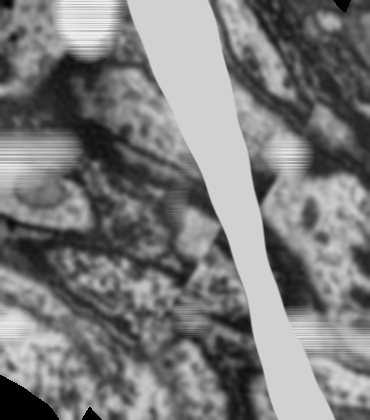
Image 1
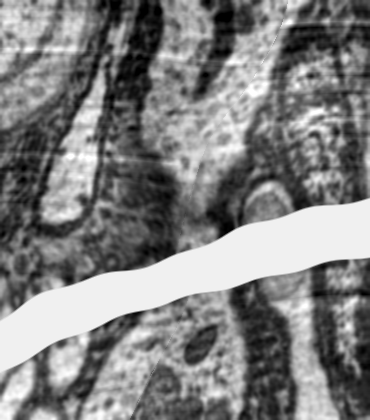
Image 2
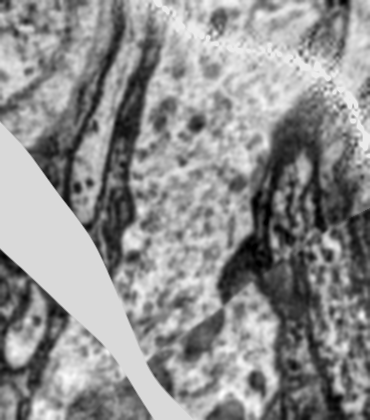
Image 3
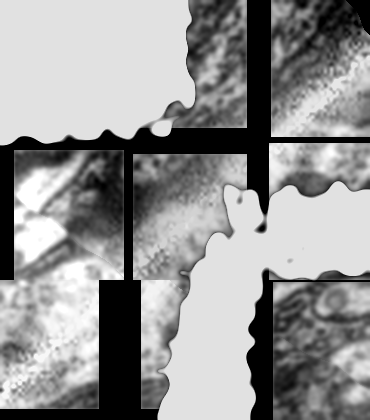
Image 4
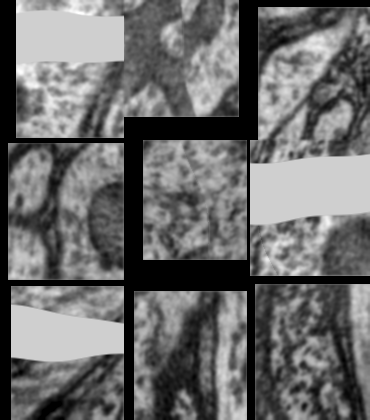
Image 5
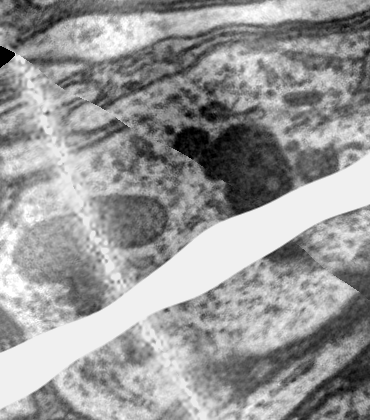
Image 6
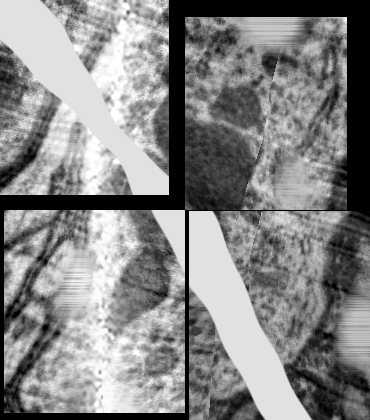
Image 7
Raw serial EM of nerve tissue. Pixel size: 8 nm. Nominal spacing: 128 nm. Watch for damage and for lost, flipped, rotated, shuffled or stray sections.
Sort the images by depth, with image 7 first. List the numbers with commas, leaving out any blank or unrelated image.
7, 6, 5, 4, 3, 2, 1

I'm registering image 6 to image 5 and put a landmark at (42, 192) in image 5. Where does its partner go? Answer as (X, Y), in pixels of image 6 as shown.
(6, 180)

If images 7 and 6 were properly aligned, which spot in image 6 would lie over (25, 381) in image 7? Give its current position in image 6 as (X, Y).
(44, 182)

